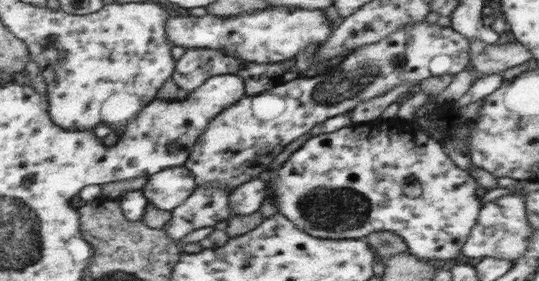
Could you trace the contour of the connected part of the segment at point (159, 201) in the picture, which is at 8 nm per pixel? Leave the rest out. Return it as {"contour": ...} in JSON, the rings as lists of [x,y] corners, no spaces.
{"contour":[[[185,166],[160,171],[149,177],[149,183],[142,191],[149,200],[149,207],[173,211],[183,206],[198,189],[195,176]]]}

